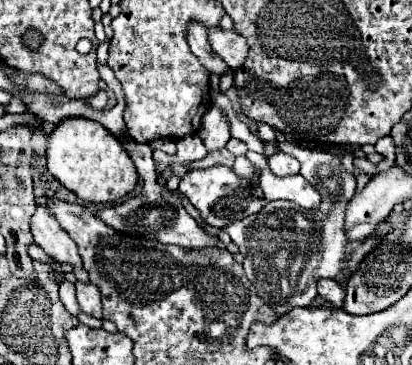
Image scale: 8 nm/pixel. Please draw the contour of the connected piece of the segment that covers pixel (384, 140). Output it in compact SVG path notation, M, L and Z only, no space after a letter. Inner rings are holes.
M390 135L380 138L374 145L375 151L384 156L383 161L376 165L378 172L387 171L395 164L395 145Z

